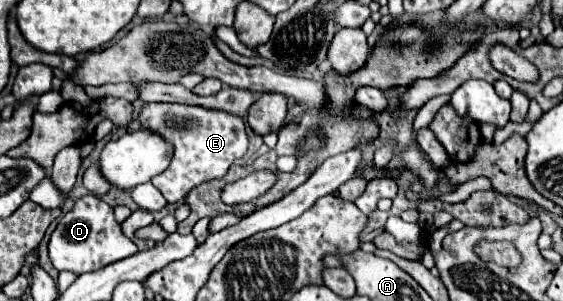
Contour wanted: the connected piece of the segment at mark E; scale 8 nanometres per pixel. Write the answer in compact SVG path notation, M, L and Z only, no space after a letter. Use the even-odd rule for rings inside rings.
M147 102L143 104L137 120L143 128L157 132L163 140L169 140L169 144L173 144L173 160L169 168L151 180L151 184L165 196L169 204L181 202L191 188L199 186L205 180L223 178L229 166L245 156L249 146L243 118L229 112L215 112L191 104Z

